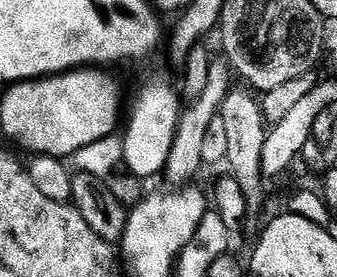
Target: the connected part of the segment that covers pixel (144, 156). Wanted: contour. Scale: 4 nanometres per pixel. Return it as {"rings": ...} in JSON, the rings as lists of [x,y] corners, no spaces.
{"rings":[[[148,82],[136,94],[136,99],[132,102],[132,111],[127,111],[126,126],[128,122],[128,131],[122,134],[124,141],[123,165],[127,167],[131,173],[135,174],[141,180],[149,180],[156,173],[163,171],[168,165],[168,157],[170,156],[170,148],[174,144],[174,136],[176,129],[180,123],[180,115],[182,113],[182,98],[172,86],[167,86],[164,82]]]}

